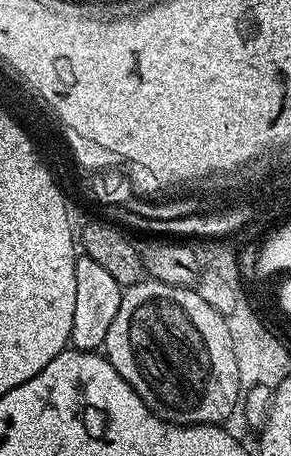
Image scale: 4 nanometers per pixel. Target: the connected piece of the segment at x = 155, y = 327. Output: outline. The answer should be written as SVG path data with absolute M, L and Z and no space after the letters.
M141 279L121 292L118 315L106 331L103 356L130 383L154 415L171 425L220 425L238 409L242 399L239 371L234 359L233 330L227 317L206 303L195 288L170 287L170 283Z

